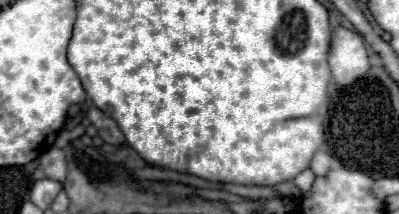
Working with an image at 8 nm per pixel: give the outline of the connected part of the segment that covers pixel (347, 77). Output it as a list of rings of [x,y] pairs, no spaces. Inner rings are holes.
[[[338,27],[334,29],[330,47],[332,49],[328,59],[330,59],[330,69],[334,75],[336,89],[354,85],[370,69],[370,59],[362,35]]]

